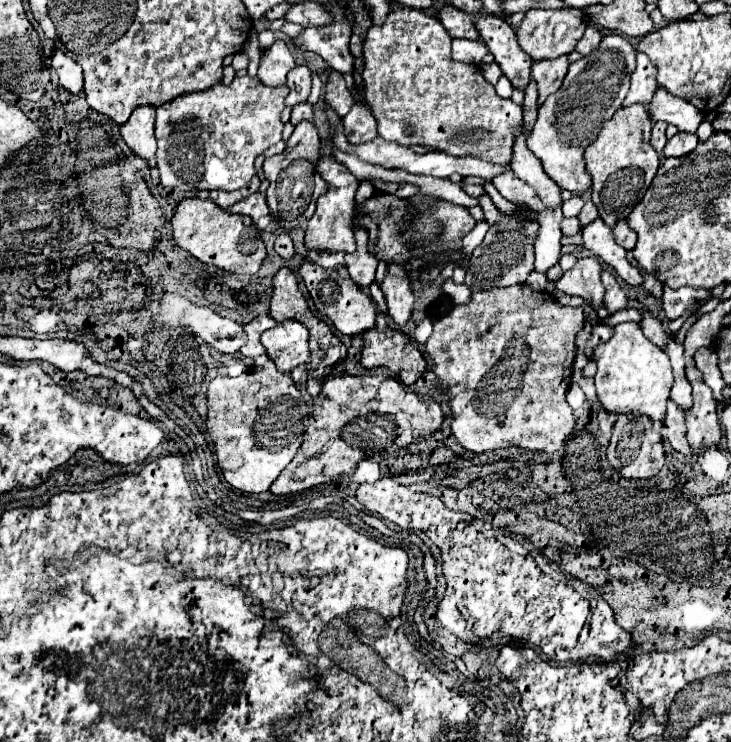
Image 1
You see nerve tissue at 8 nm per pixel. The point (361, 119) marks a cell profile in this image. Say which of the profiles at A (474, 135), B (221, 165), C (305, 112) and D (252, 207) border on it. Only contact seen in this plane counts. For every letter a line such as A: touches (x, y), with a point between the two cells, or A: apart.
A: touches (372, 114)
B: apart
C: apart
D: apart

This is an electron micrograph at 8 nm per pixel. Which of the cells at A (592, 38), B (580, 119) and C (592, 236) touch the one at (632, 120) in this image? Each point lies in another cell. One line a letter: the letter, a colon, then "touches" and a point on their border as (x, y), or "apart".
A: apart
B: touches (591, 143)
C: touches (605, 222)

